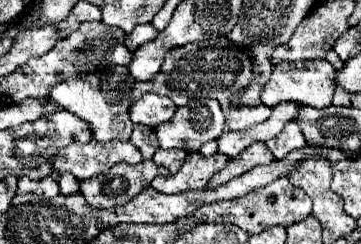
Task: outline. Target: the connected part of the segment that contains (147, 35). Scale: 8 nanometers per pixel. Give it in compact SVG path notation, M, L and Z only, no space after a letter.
M140 25L140 27L136 27L130 35L126 35L126 47L130 49L130 51L134 51L138 45L142 45L142 43L146 43L146 41L152 41L152 39L156 39L158 37L158 31L156 31L156 27L154 25Z

